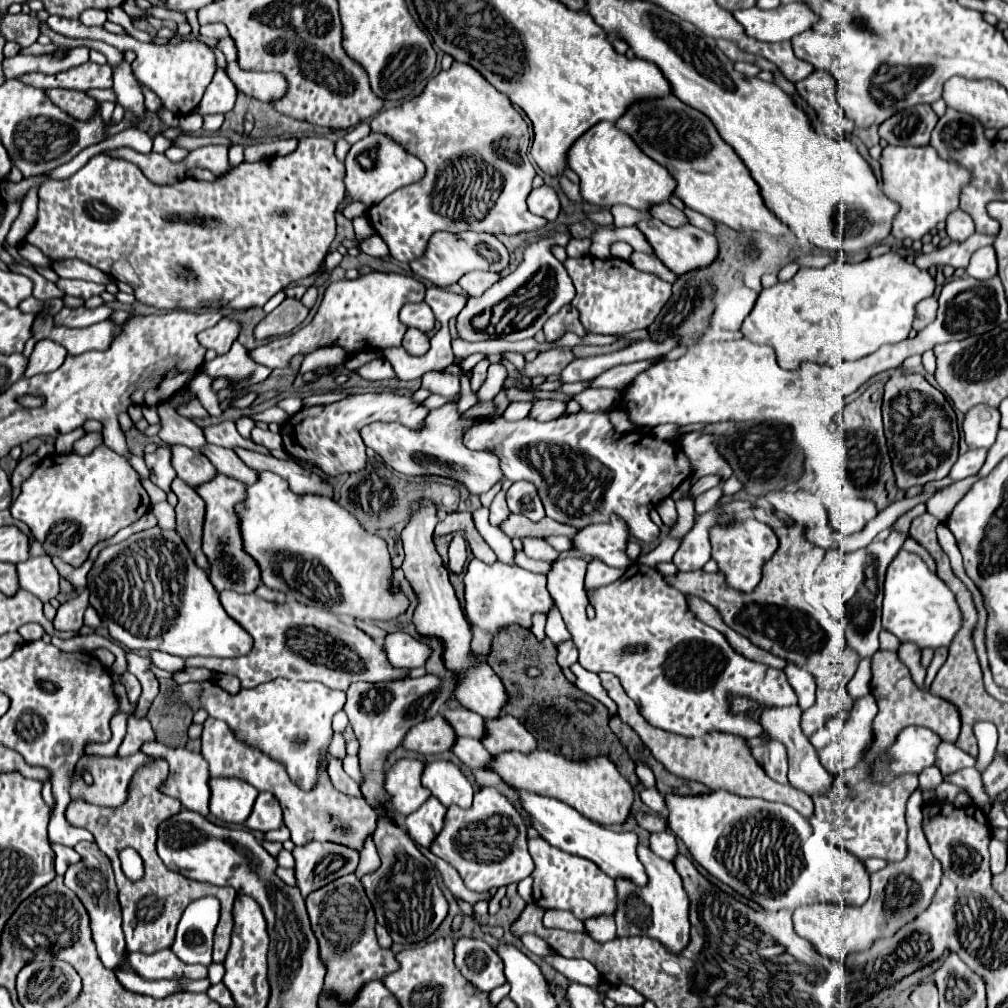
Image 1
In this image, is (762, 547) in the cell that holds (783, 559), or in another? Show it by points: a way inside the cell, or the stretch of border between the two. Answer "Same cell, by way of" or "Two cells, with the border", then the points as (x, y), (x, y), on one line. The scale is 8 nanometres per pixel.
Two cells, with the border (754, 588), (758, 586), (762, 579), (764, 564), (772, 558), (779, 548), (779, 538), (773, 527), (753, 517)

